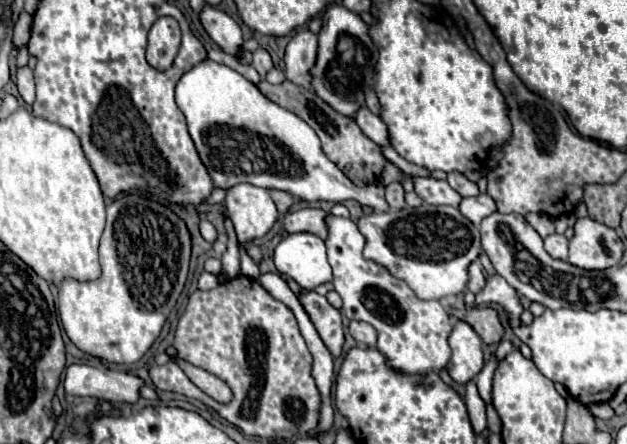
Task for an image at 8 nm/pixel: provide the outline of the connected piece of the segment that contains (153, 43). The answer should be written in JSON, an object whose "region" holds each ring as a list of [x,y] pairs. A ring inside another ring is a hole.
{"region":[[[163,16],[159,22],[155,22],[149,30],[149,42],[147,42],[147,62],[155,70],[167,70],[179,50],[181,44],[181,30],[175,18]]]}

